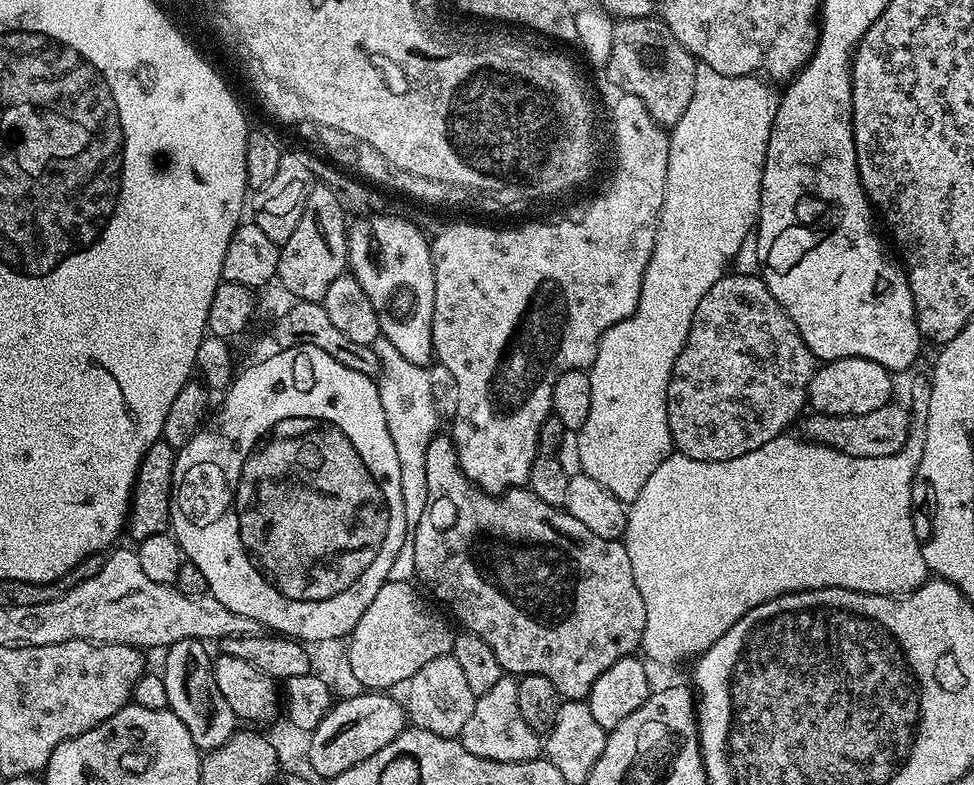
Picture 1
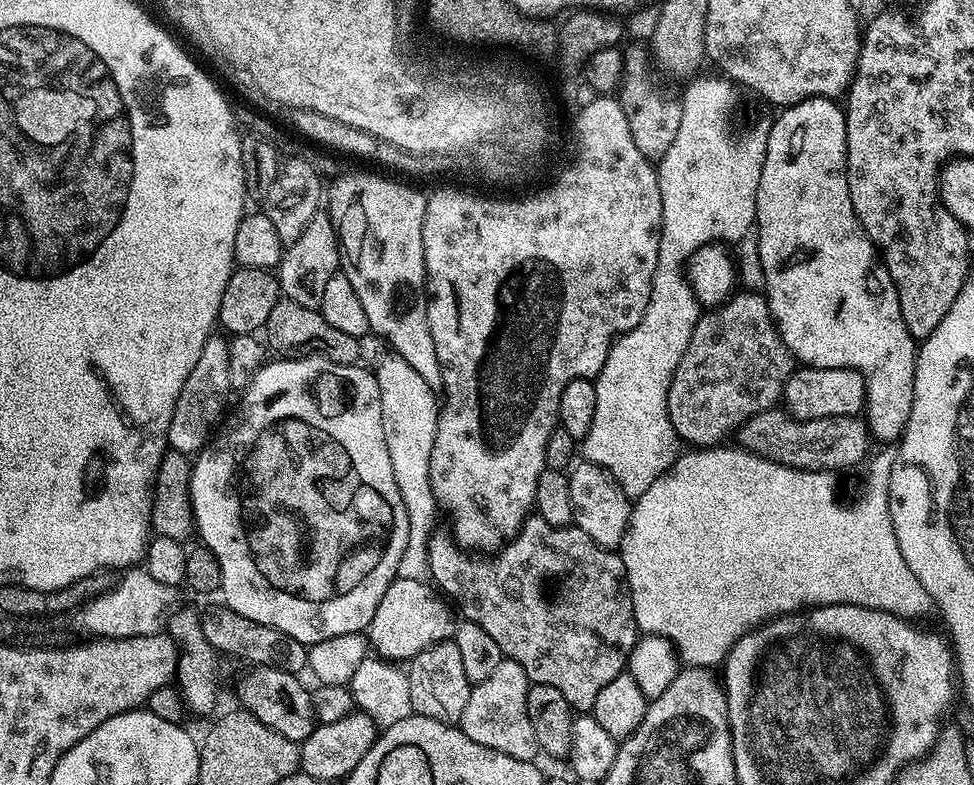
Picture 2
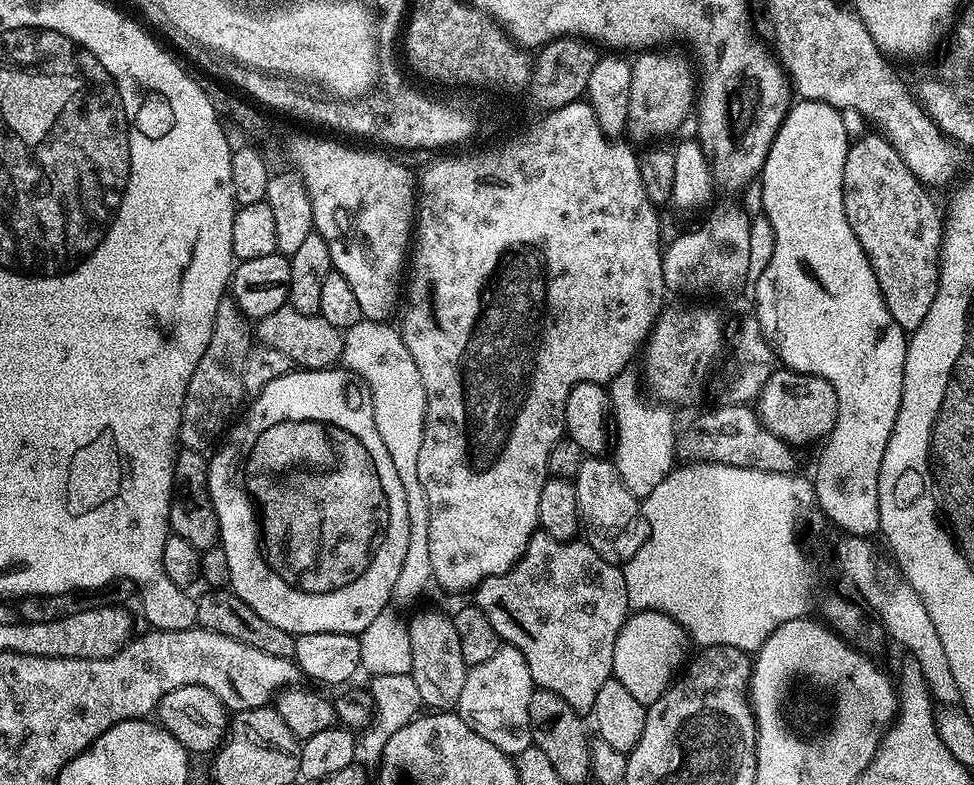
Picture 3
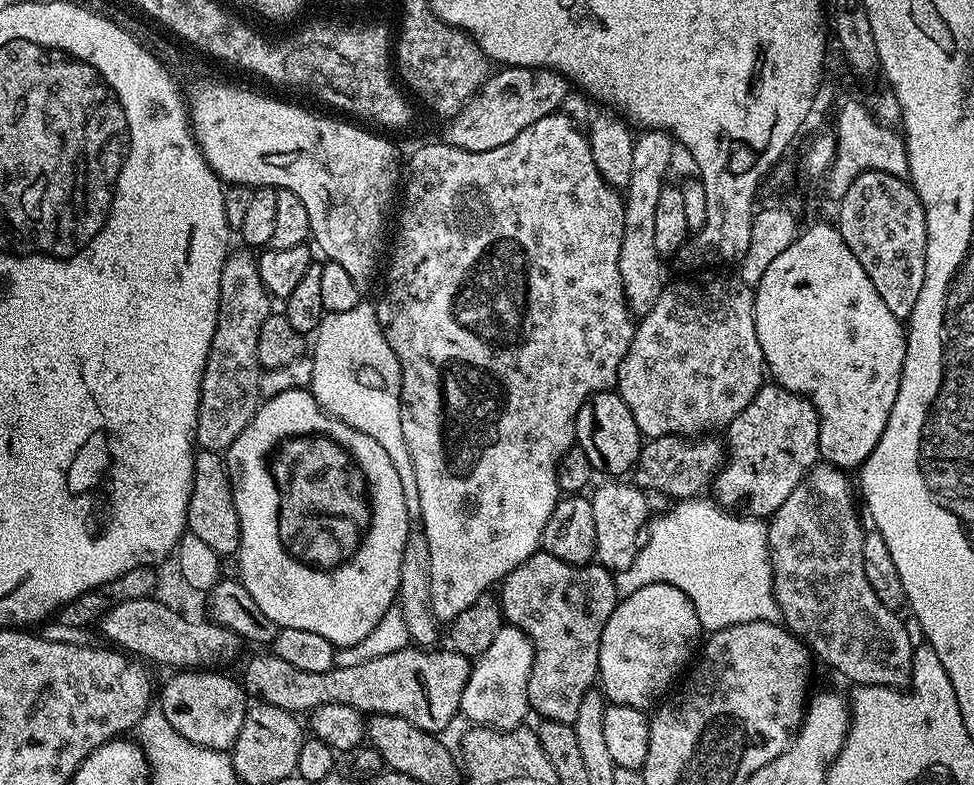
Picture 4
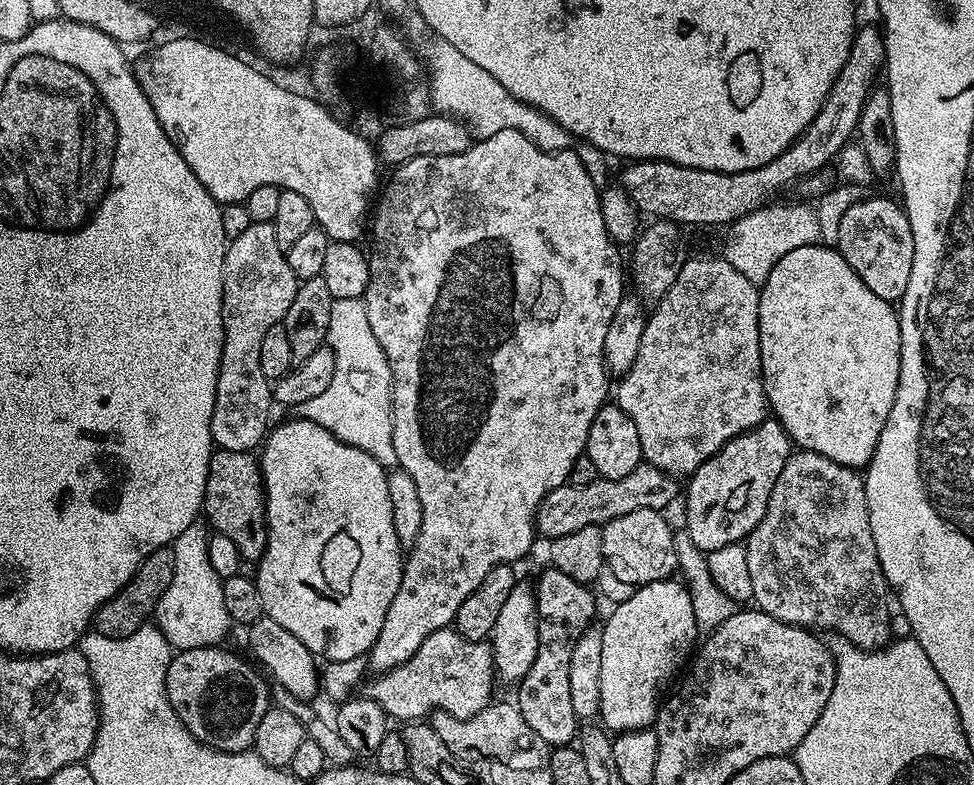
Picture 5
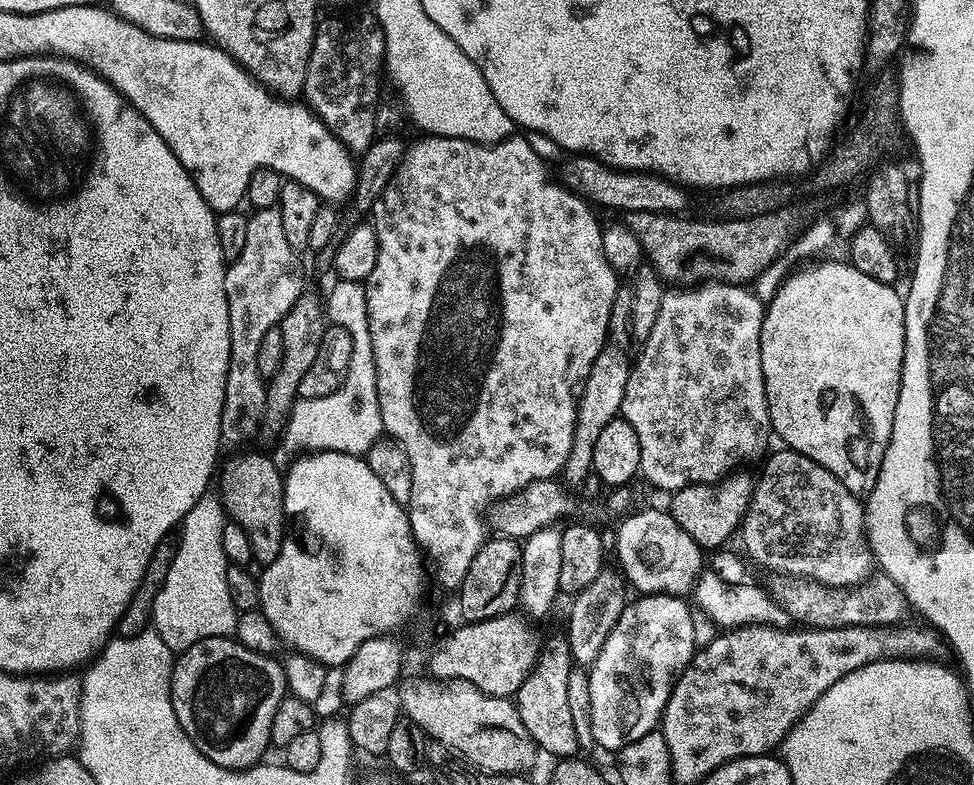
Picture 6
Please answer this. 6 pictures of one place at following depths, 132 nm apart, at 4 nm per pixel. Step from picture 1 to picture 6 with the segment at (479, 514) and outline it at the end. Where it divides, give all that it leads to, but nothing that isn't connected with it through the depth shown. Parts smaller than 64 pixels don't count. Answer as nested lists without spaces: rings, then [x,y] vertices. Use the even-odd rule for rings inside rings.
[[[560,634],[541,649],[532,672],[516,691],[514,703],[522,718],[522,726],[530,734],[541,753],[549,752],[552,758],[572,758],[582,745],[574,730],[574,717],[570,714],[566,682],[574,666],[567,635]]]

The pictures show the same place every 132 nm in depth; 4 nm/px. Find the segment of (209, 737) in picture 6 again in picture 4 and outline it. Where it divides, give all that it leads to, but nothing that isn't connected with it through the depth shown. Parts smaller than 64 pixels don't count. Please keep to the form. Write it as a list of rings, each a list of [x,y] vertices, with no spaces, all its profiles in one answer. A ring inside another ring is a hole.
[[[180,670],[169,675],[172,677],[165,682],[164,689],[161,692],[159,689],[158,706],[162,710],[162,714],[166,714],[166,722],[170,722],[170,726],[174,726],[174,730],[178,734],[182,734],[182,738],[203,748],[228,752],[238,738],[238,730],[242,730],[242,718],[246,718],[250,700],[247,700],[249,697],[246,695],[245,689],[237,681],[236,685],[230,677],[212,671],[216,670]]]

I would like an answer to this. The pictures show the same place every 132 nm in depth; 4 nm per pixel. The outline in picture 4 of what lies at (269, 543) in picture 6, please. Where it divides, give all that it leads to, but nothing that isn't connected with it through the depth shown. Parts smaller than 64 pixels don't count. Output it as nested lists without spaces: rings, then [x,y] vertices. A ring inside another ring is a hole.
[[[203,450],[197,451],[195,458],[187,531],[198,534],[199,540],[206,542],[221,558],[235,556],[240,550],[240,525],[236,523],[232,483],[228,480],[225,461],[221,453]]]

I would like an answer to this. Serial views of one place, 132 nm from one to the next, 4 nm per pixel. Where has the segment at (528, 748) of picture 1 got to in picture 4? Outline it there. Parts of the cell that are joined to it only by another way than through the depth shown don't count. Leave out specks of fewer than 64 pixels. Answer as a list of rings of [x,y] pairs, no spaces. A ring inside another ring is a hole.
[[[501,626],[489,648],[475,657],[472,673],[462,690],[459,715],[465,716],[469,725],[497,728],[499,732],[521,727],[527,721],[524,719],[530,716],[528,683],[533,662],[532,643],[528,635],[521,628]]]

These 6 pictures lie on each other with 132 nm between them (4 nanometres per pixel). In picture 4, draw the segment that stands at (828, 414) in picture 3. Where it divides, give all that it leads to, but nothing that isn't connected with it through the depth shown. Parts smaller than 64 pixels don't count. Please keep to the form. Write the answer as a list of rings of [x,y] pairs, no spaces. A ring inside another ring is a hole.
[[[775,382],[761,384],[758,394],[750,398],[750,406],[746,406],[746,410],[742,410],[728,423],[724,462],[710,485],[711,491],[716,491],[714,499],[717,505],[725,510],[739,509],[743,515],[753,518],[772,517],[778,506],[790,498],[790,490],[794,490],[794,486],[798,486],[798,482],[821,459],[819,433],[820,416],[806,397],[786,390]]]

